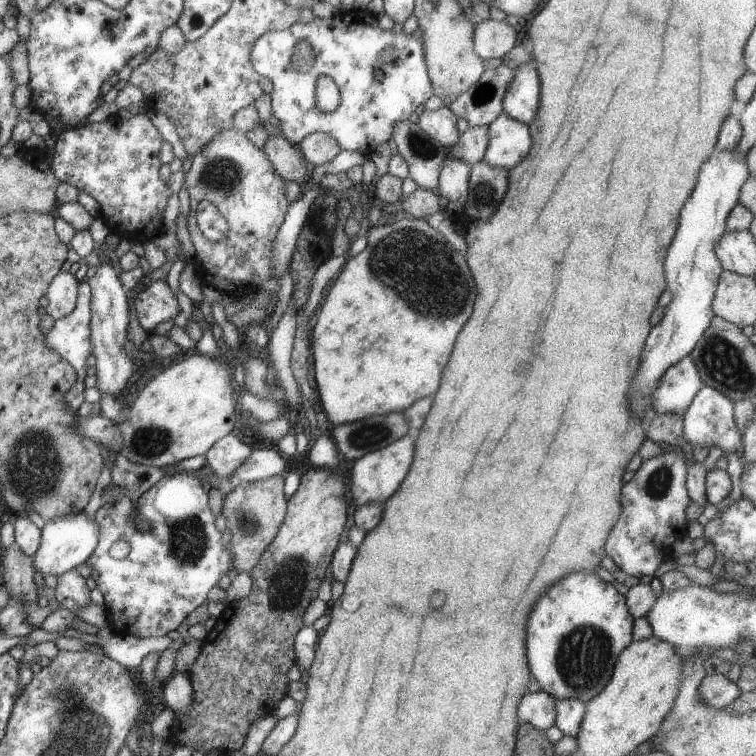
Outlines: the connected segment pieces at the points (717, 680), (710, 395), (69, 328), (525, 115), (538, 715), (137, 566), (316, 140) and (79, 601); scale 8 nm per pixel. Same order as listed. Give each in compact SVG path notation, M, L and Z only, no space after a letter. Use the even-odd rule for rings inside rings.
M706 673L697 688L699 702L709 708L725 707L741 693L735 682L729 680L726 674L719 673Z
M705 384L693 396L693 400L682 414L682 432L685 436L685 442L689 442L691 448L705 446L706 449L709 449L711 446L715 446L722 453L740 453L741 451L741 436L739 436L739 432L735 428L735 422L733 422L732 400L715 390L715 388Z
M80 282L77 287L75 308L73 308L67 316L54 320L53 326L51 326L47 334L44 334L45 338L43 338L43 340L45 340L44 345L47 346L49 350L57 352L57 356L61 356L63 362L69 363L70 366L73 367L73 370L75 370L76 379L73 386L61 396L63 404L69 408L69 412L76 412L79 405L84 401L82 394L84 390L83 378L85 378L86 374L89 375L92 372L92 370L88 369L85 365L87 356L91 354L91 341L89 338L90 316L90 286L86 282Z
M531 60L527 64L521 64L513 72L511 84L507 84L501 100L502 112L509 118L529 124L539 108L539 80L535 74L535 68L531 66Z
M543 689L533 694L525 694L517 704L517 722L531 724L539 731L554 726L555 701Z
M180 473L173 475L164 475L155 482L149 489L141 493L141 495L133 501L122 496L119 500L115 500L113 504L102 503L95 511L93 522L97 524L97 544L93 548L93 552L86 558L86 566L97 573L96 587L99 589L103 597L103 607L105 608L105 617L107 625L112 629L114 634L131 635L139 638L143 637L162 637L168 636L169 631L174 630L183 622L183 619L195 610L197 606L203 604L207 600L207 592L219 582L219 578L224 574L233 574L234 562L231 553L223 548L219 532L215 530L213 525L213 516L207 505L207 493L202 488L201 480L191 473ZM129 514L135 514L137 518L141 518L141 522L149 524L147 532L139 532L131 522L129 522Z
M312 132L299 142L301 158L311 166L321 166L340 152L339 145L329 134Z
M69 568L63 574L56 576L54 589L49 591L53 593L59 607L67 610L77 610L87 606L89 602L89 592L85 586L85 578L77 572L77 568Z

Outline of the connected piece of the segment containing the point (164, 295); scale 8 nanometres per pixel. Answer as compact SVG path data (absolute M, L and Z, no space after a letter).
M147 282L136 295L134 307L137 322L148 335L159 322L165 322L177 314L177 301L167 282Z

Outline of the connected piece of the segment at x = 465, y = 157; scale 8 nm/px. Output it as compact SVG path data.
M487 125L468 126L458 136L457 142L453 144L453 148L449 148L447 156L465 162L465 164L474 165L483 158L488 140Z

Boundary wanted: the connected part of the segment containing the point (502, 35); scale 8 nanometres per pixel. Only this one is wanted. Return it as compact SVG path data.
M491 18L474 25L472 40L473 52L485 60L501 58L505 52L515 46L515 26L508 25L505 20Z

